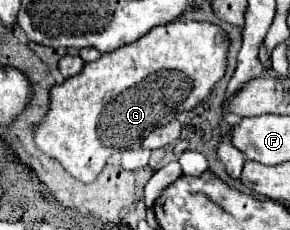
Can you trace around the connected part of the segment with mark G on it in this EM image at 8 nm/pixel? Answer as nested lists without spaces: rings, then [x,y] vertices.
[[[174,21],[152,29],[152,33],[146,33],[140,41],[128,47],[104,53],[98,61],[86,63],[82,73],[50,89],[50,111],[34,135],[38,149],[48,157],[58,159],[74,179],[92,183],[116,151],[140,145],[152,129],[166,125],[176,113],[192,111],[204,97],[208,97],[214,85],[224,77],[228,49],[230,39],[224,35],[222,27],[214,23]]]

